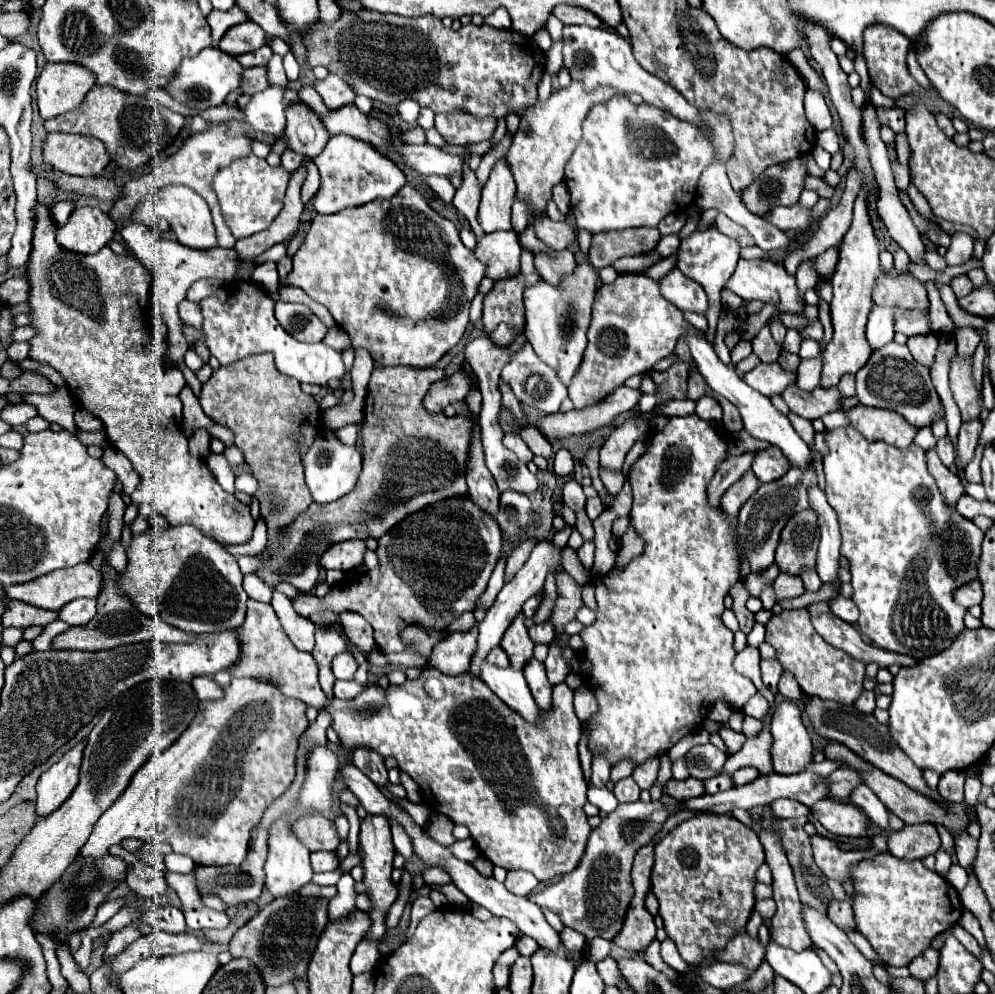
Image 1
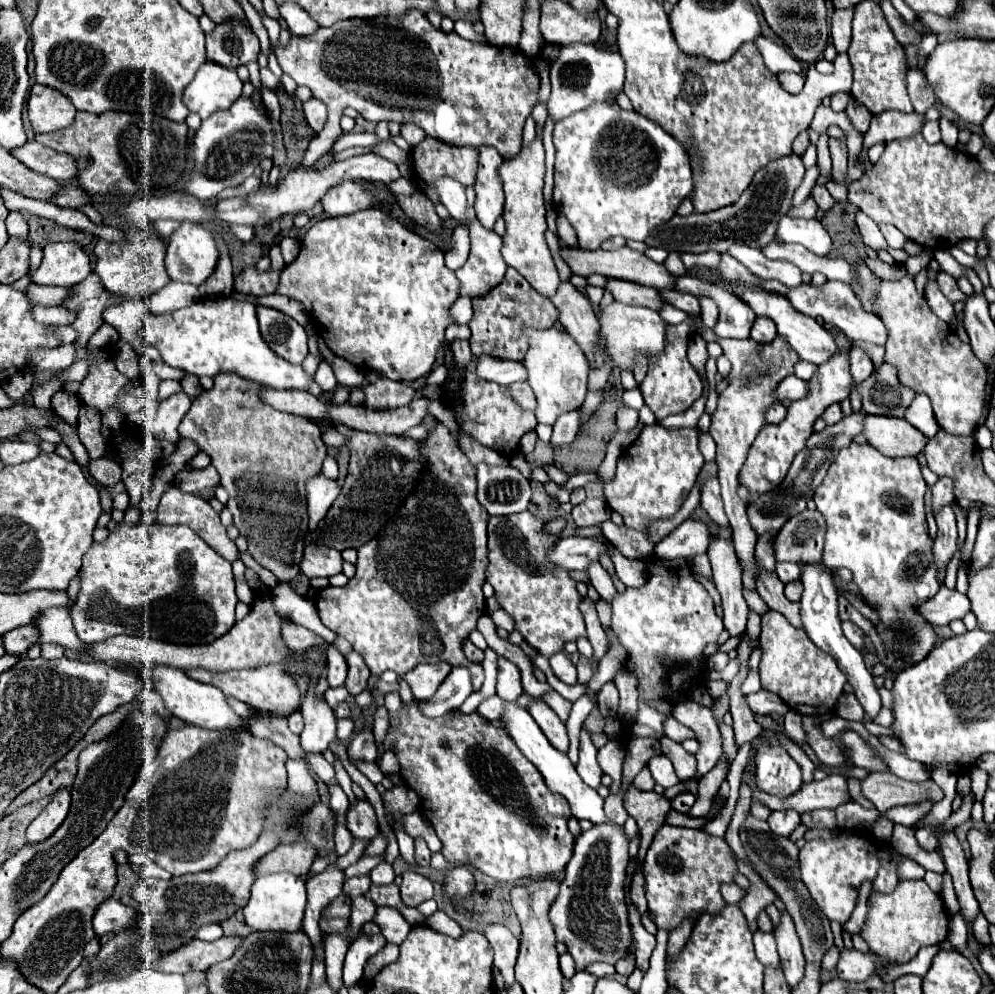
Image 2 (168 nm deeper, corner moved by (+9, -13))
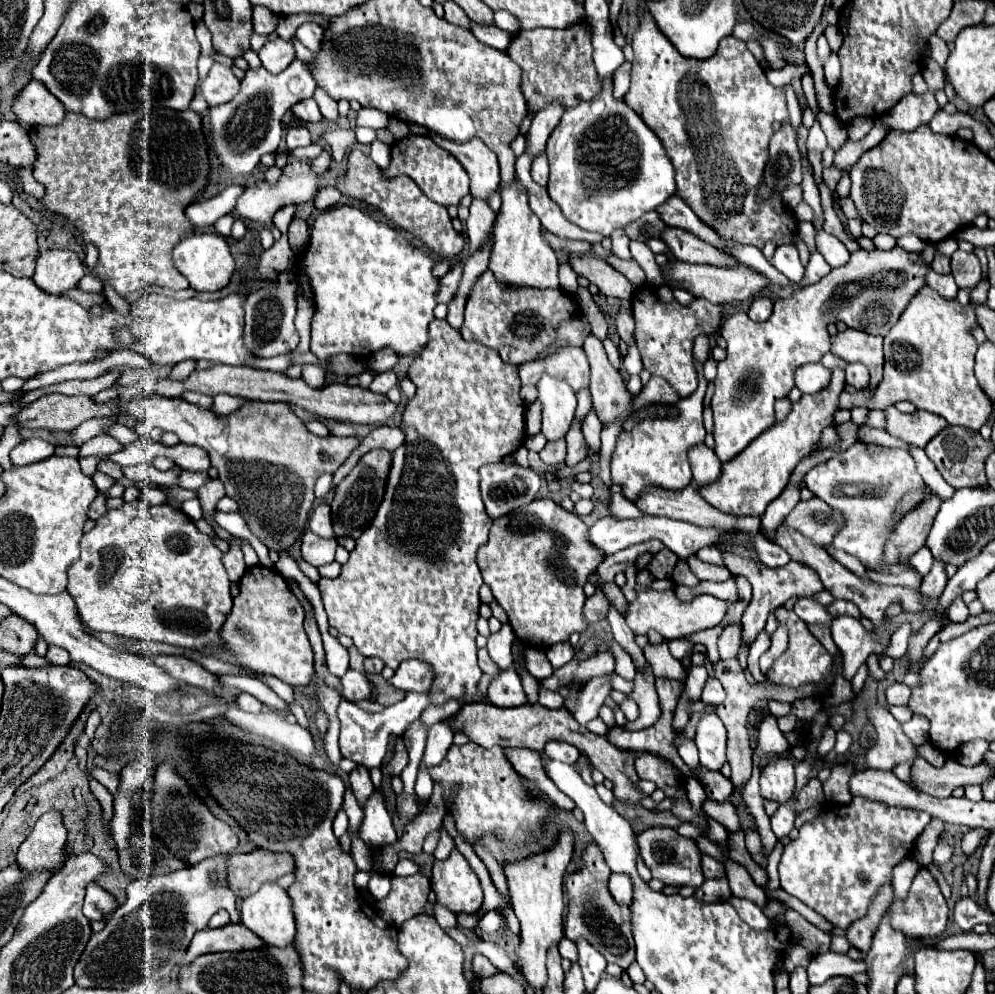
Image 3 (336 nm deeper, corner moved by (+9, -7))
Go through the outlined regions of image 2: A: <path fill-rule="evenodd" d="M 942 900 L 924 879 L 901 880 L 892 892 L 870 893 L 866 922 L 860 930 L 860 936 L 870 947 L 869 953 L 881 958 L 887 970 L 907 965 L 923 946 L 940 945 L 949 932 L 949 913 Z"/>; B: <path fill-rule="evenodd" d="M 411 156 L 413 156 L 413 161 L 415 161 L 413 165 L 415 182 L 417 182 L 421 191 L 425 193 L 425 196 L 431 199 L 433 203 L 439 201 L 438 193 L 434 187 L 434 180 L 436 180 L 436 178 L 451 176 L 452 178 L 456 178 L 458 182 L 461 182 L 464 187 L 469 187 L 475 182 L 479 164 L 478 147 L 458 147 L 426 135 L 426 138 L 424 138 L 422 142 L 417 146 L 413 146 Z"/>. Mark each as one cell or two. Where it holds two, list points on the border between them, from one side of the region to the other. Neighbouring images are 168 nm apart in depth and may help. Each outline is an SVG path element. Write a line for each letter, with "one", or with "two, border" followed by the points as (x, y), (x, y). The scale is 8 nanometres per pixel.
A: one
B: one

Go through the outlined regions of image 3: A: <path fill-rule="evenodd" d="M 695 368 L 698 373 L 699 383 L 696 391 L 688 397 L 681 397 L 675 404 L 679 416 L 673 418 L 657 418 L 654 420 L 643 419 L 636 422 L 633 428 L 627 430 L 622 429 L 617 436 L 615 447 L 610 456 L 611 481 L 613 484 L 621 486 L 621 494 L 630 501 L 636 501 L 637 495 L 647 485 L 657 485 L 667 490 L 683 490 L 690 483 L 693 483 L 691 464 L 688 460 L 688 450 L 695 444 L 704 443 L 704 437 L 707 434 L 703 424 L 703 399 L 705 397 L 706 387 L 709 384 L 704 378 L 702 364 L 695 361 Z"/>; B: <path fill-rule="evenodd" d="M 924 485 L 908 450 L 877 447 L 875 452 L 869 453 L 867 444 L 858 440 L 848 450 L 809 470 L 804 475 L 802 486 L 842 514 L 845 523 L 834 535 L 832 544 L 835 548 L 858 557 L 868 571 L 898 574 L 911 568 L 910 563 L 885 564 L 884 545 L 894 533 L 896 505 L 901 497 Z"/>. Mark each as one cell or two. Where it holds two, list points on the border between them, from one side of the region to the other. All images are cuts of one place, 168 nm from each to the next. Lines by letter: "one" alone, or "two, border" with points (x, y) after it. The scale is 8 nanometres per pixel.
A: one
B: one

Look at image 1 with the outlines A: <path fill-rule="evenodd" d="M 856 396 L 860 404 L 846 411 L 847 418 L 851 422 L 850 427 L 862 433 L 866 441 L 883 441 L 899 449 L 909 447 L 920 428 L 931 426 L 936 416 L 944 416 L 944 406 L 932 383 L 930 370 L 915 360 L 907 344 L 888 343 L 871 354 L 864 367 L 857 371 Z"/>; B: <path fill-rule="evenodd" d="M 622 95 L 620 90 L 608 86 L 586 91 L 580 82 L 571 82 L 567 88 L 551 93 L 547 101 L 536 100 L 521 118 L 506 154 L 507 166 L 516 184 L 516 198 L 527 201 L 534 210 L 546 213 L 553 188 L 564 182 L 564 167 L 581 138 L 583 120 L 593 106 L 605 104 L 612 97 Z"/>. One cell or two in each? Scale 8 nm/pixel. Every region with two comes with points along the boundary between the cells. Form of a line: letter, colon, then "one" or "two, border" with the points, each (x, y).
A: two, border (860, 404), (866, 404), (870, 407), (889, 408), (898, 412), (911, 424), (919, 428)
B: one

